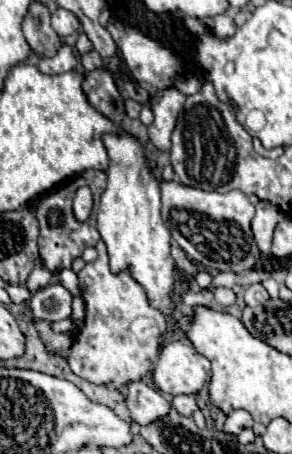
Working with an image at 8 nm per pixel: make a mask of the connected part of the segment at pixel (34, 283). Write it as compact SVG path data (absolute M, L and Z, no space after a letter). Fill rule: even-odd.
M37 259L35 269L31 271L31 275L29 275L29 279L27 279L27 289L29 289L31 293L37 293L39 289L47 287L51 281L53 281L53 275L51 275L49 271L45 271L45 269L41 267L39 259Z

